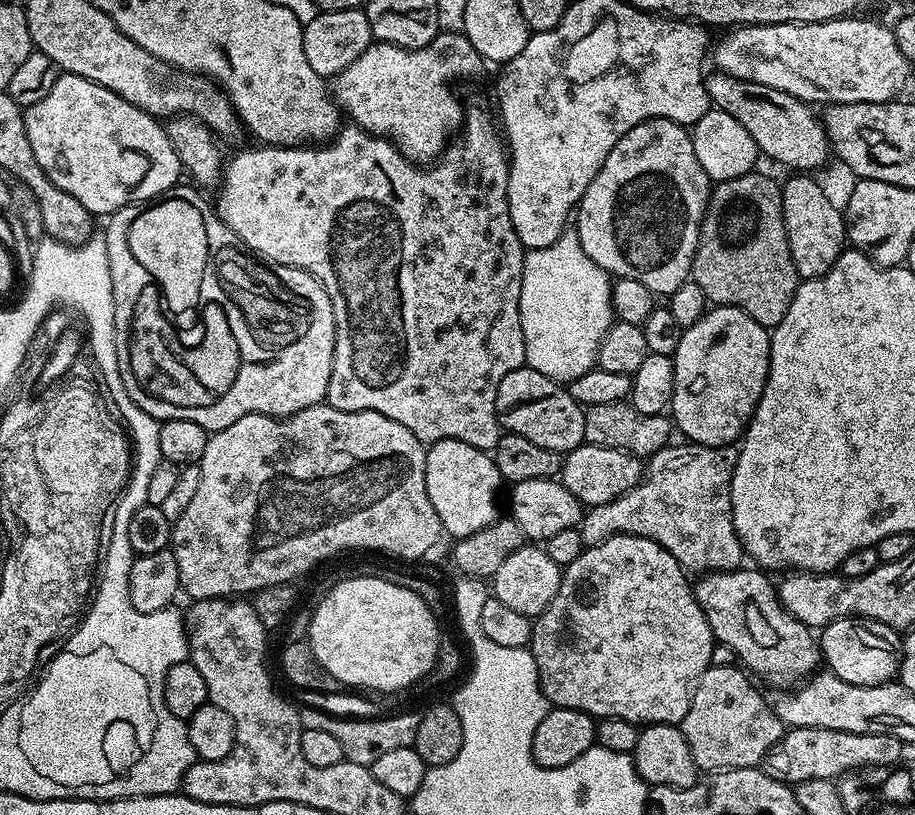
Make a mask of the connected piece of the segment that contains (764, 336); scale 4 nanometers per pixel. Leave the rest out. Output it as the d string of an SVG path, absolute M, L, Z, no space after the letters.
M723 306L709 307L694 326L685 328L682 342L672 355L674 366L674 394L670 409L671 419L685 441L711 448L727 448L743 437L754 410L762 398L762 390L768 381L772 338L769 329L764 328L750 314L740 308Z

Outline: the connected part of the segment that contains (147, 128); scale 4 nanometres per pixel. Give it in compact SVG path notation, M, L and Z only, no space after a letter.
M69 72L57 75L54 86L50 86L50 94L46 94L46 98L34 102L34 106L26 109L24 125L26 126L26 138L30 138L30 150L34 150L34 158L38 158L38 166L42 166L42 170L46 170L46 178L50 178L50 182L54 182L54 186L58 186L58 190L66 190L66 194L74 194L74 198L78 198L78 202L82 202L82 206L86 206L86 210L96 218L100 218L100 216L107 218L127 204L139 204L142 200L152 200L156 196L162 195L163 192L169 192L171 188L177 187L179 180L176 179L182 176L178 154L174 154L174 146L170 146L170 138L164 133L164 124L157 117L126 102L126 98L114 94L114 90L106 90L106 86L98 86L98 82L90 82L86 78Z

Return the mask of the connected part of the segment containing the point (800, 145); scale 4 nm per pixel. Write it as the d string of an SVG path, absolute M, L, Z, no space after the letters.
M719 70L713 71L713 73L713 76L711 73L711 75L709 75L706 80L706 83L708 85L708 96L712 99L713 105L715 105L715 107L719 109L719 111L730 114L730 118L738 118L738 122L742 122L742 126L746 126L746 134L750 134L750 138L754 138L757 149L759 149L759 151L763 153L763 155L765 152L765 154L768 155L770 159L777 160L778 163L785 164L786 167L792 168L788 170L795 170L800 174L815 173L815 168L822 167L823 164L827 162L828 156L830 160L830 141L828 139L828 131L824 129L821 117L817 115L817 113L815 116L815 114L812 113L815 111L813 111L813 109L809 107L809 105L805 103L805 101L794 98L793 96L791 96L790 94L786 94L782 90L774 90L770 86L762 86L761 84L755 84L754 82L746 82L742 78L734 78L730 74L726 74L725 72L721 72Z

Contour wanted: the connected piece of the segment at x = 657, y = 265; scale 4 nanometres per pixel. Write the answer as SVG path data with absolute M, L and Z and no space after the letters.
M644 120L626 134L622 134L622 138L618 138L618 146L614 146L614 150L610 150L602 170L596 175L594 182L590 182L590 186L586 186L586 194L582 194L574 213L574 231L582 242L582 250L586 250L586 254L590 254L590 258L594 258L594 262L598 262L598 266L605 268L613 277L634 278L634 282L642 282L642 286L646 286L646 290L656 293L657 297L667 298L672 295L674 290L678 290L678 286L685 284L691 277L692 259L698 246L700 223L708 205L709 195L710 181L706 170L702 170L698 157L694 154L694 142L689 129L685 125L675 124L672 120Z

